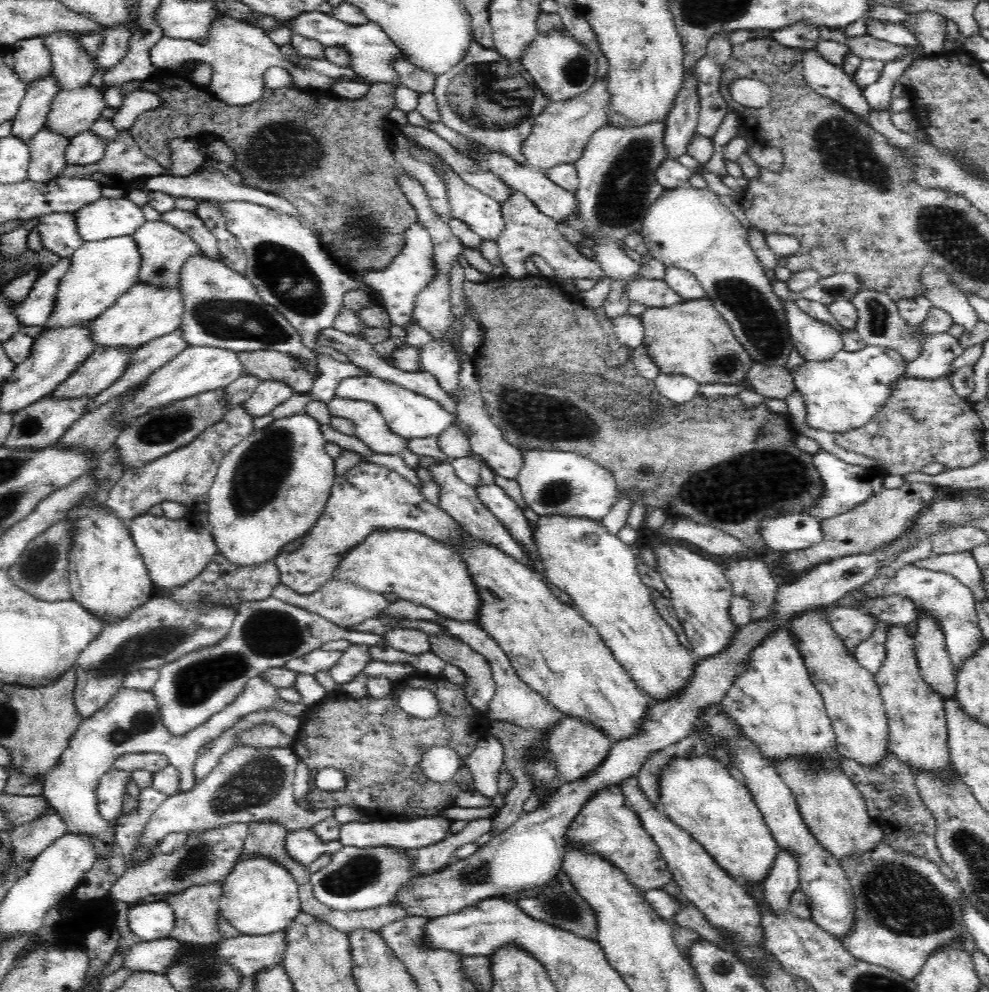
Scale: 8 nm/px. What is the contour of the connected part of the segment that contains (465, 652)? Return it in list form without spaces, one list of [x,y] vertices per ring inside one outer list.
[[[446,634],[431,636],[431,652],[446,664],[460,667],[469,677],[465,694],[474,708],[488,716],[487,708],[495,696],[492,667],[488,660],[460,639]]]

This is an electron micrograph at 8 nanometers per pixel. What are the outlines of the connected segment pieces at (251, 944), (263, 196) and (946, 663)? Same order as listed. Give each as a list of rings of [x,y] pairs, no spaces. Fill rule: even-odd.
[[[286,930],[266,936],[240,934],[238,938],[225,938],[218,953],[230,961],[244,976],[256,975],[262,970],[283,966],[288,950]]]
[[[194,172],[189,176],[154,176],[150,177],[151,180],[146,184],[146,187],[150,187],[153,191],[163,192],[168,196],[174,198],[192,199],[198,201],[212,201],[218,204],[219,202],[248,202],[254,205],[266,206],[272,208],[278,212],[284,212],[300,220],[298,210],[294,205],[287,202],[286,199],[276,196],[270,192],[264,190],[256,190],[254,188],[242,187],[238,183],[230,183],[226,177],[222,177],[218,172]]]
[[[924,610],[924,615],[918,615],[918,630],[915,634],[915,658],[918,661],[920,674],[922,674],[922,681],[926,686],[930,687],[930,691],[938,695],[943,701],[949,701],[955,698],[957,683],[956,675],[952,670],[950,659],[947,658],[946,645],[944,645],[944,638],[942,631],[939,630],[936,619]]]

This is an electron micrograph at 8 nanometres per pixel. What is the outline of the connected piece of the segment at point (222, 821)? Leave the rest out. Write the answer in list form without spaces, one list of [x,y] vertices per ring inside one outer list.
[[[236,745],[220,758],[220,762],[188,792],[178,791],[168,797],[150,816],[142,845],[136,852],[138,864],[154,853],[161,840],[172,832],[183,832],[202,838],[206,832],[238,823],[271,822],[287,832],[313,828],[318,822],[334,816],[332,808],[310,812],[295,803],[293,782],[299,761],[292,746],[255,747]]]

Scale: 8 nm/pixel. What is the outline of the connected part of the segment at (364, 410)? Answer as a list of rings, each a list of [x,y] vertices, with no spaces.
[[[335,396],[332,402],[326,403],[329,408],[331,416],[338,416],[341,418],[348,418],[354,423],[354,436],[372,452],[379,452],[380,454],[400,454],[404,457],[406,464],[412,469],[420,468],[420,458],[416,454],[412,454],[405,449],[406,440],[400,438],[392,432],[384,423],[382,414],[377,409],[377,406],[370,402],[360,402],[355,400],[344,400]]]

